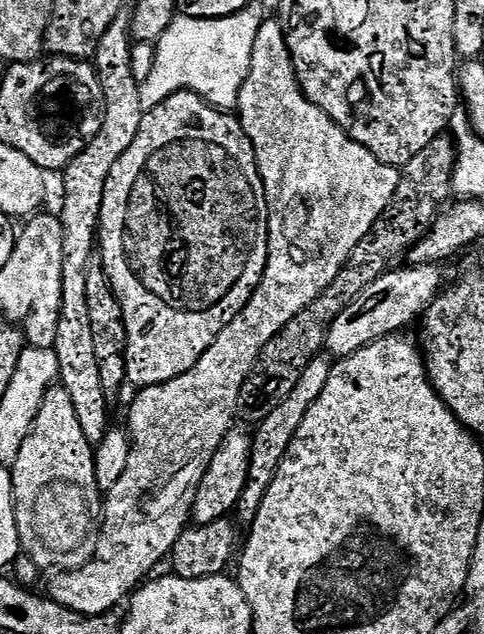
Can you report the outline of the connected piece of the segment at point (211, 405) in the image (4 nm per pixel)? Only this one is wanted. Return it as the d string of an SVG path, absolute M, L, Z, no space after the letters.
M272 18L262 20L259 26L259 34L255 34L255 50L251 58L249 73L243 82L241 93L237 99L235 115L240 120L247 138L253 144L255 158L257 159L257 169L261 175L263 190L265 191L265 201L269 207L269 257L267 258L265 273L259 282L259 286L253 291L253 296L247 302L247 306L243 306L243 310L239 310L239 314L218 334L217 341L201 355L199 362L195 362L195 366L191 370L179 374L179 378L171 378L171 382L163 382L150 388L142 388L136 393L137 397L134 398L133 405L129 408L129 426L127 425L129 453L127 454L127 466L123 474L120 475L119 482L116 482L115 486L110 488L103 500L103 511L99 521L99 554L94 555L93 559L85 563L82 568L76 568L74 572L63 572L54 575L50 579L53 581L50 582L49 589L47 589L47 595L50 600L54 600L56 604L63 606L67 610L78 612L84 616L103 616L112 613L111 610L116 604L124 605L134 589L150 575L148 572L164 556L166 559L172 553L179 534L183 534L190 523L193 503L195 502L195 490L199 490L199 482L203 482L203 474L207 474L207 466L211 466L211 458L215 454L215 450L219 450L223 438L234 427L233 416L235 420L239 412L237 399L241 393L241 387L245 379L251 374L251 370L255 366L255 362L259 358L263 346L267 346L267 342L271 342L271 338L275 338L275 334L279 334L279 330L283 330L283 326L287 326L287 322L291 322L291 318L295 318L295 314L299 314L299 310L311 306L311 302L315 302L315 298L319 298L319 294L323 294L323 290L327 290L327 286L331 286L335 274L339 274L339 270L345 265L347 258L355 250L355 246L359 246L359 242L369 233L371 226L375 226L375 222L381 217L383 210L387 210L387 206L399 186L401 174L394 165L379 162L379 158L375 158L375 154L371 154L371 150L367 150L362 144L352 140L330 116L323 114L323 110L319 110L319 106L312 104L301 93L301 87L295 74L293 59L289 53L287 32L283 24L281 28L281 24L277 20L272 20Z

